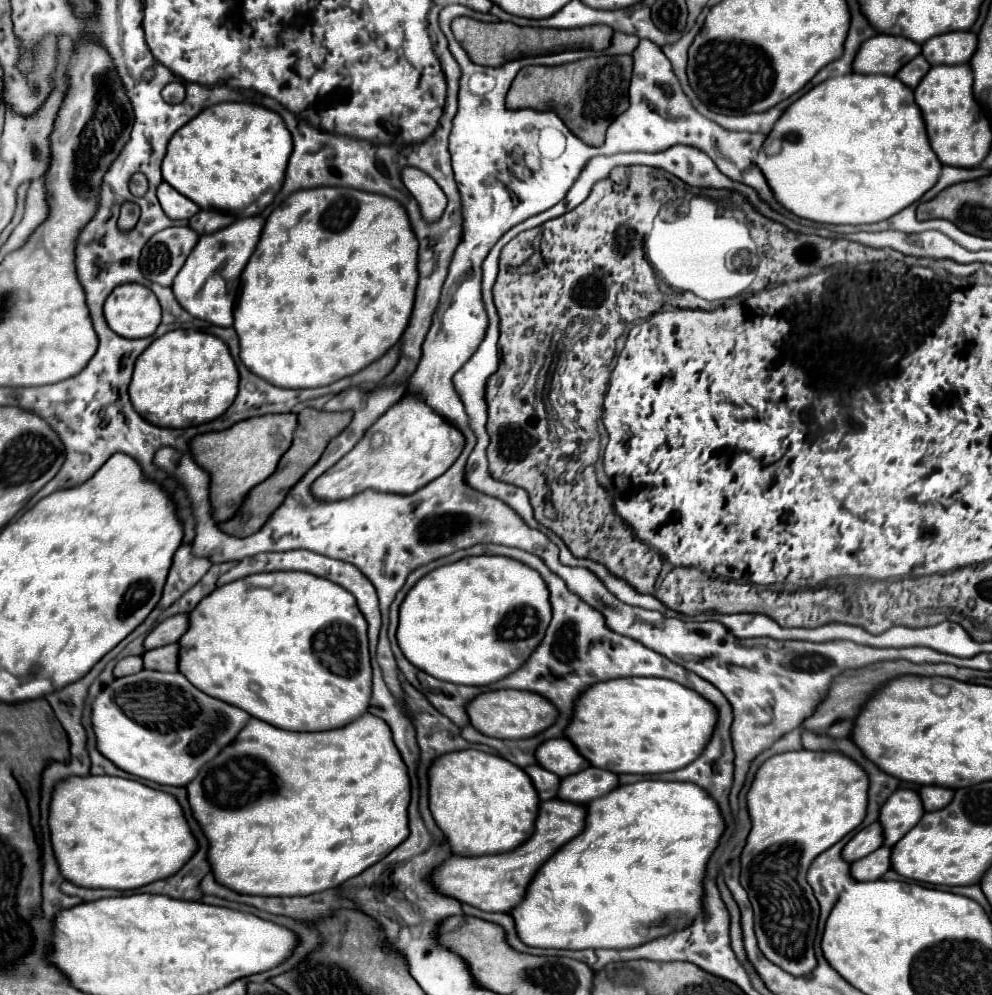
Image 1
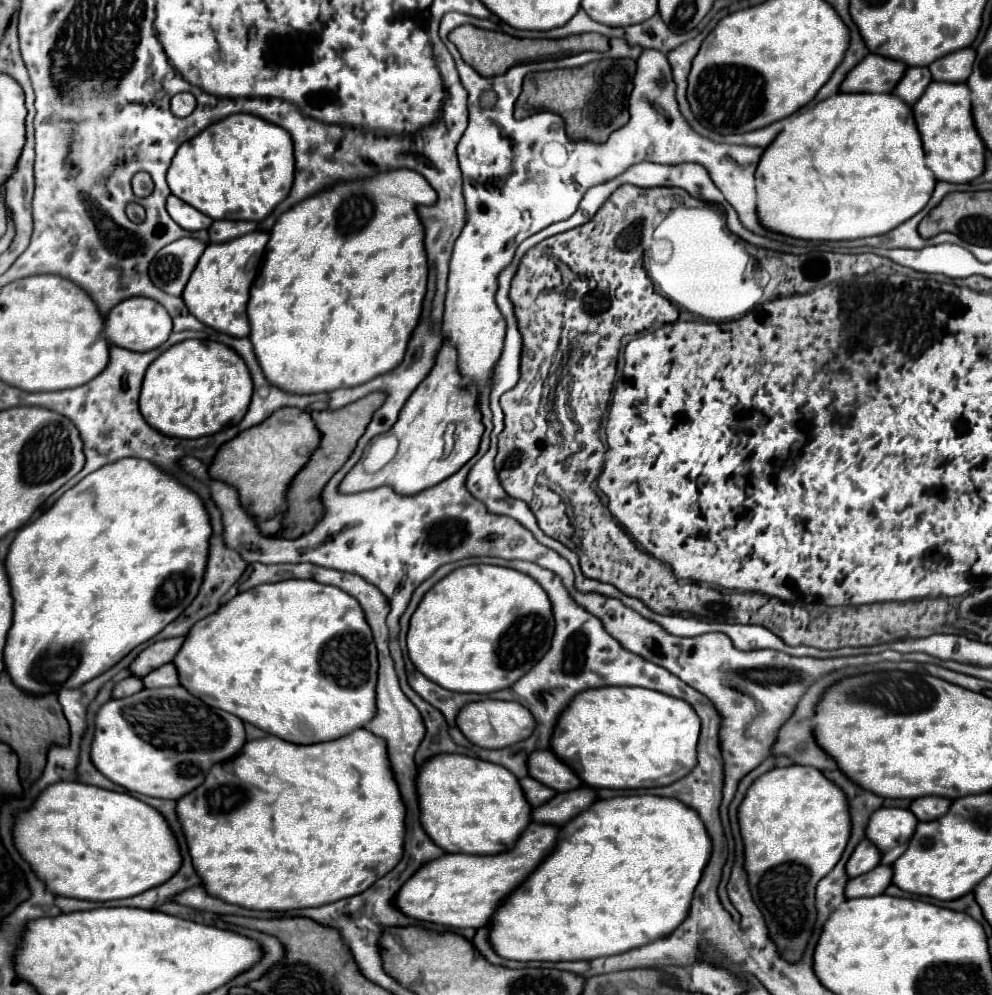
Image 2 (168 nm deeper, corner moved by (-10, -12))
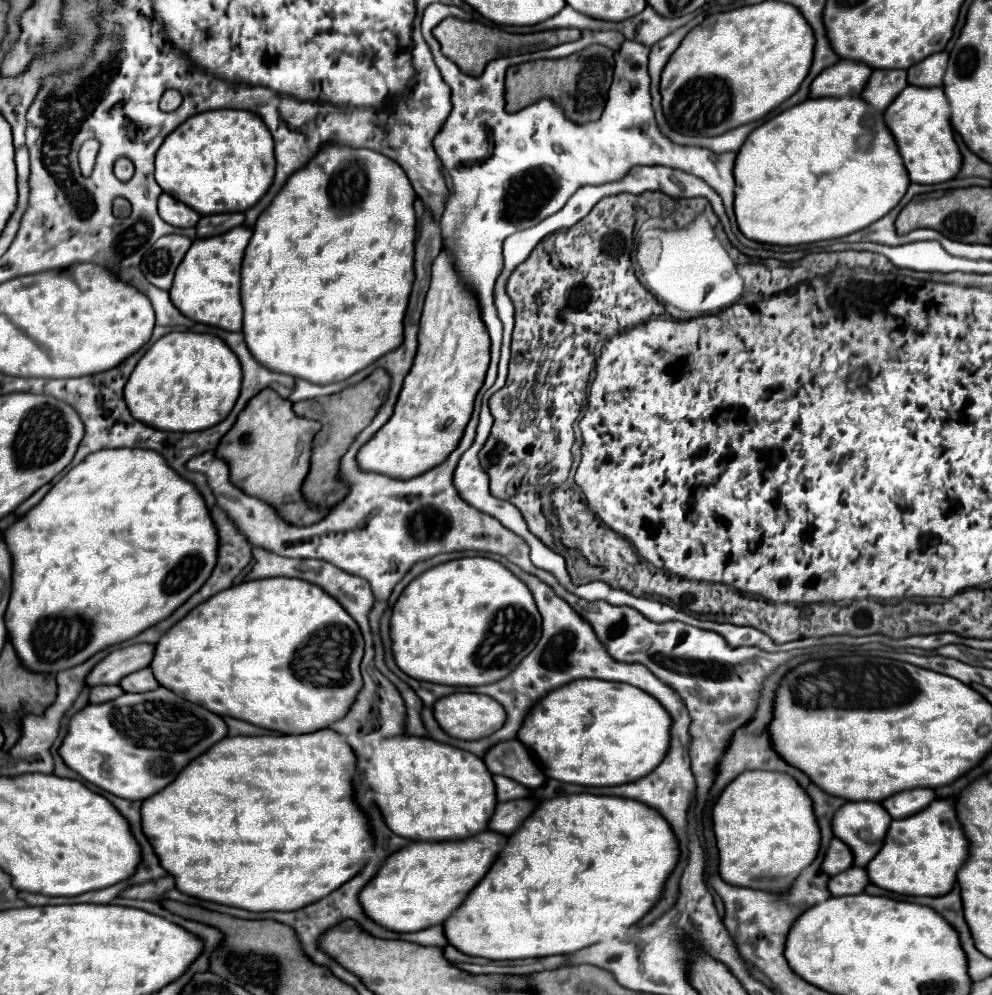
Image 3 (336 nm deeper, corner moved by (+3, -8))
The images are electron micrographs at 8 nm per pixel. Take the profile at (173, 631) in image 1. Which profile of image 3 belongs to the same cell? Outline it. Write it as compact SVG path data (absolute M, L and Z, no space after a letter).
M134 644L114 650L94 666L94 670L88 674L86 686L94 688L100 684L118 684L124 676L146 668L152 662L152 654L152 644Z

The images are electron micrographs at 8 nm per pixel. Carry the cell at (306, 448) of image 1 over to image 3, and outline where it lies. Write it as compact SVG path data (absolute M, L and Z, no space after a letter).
M376 368L368 378L364 378L362 382L358 382L354 386L344 388L338 394L330 394L330 396L312 400L312 402L310 400L302 400L302 402L296 402L292 406L292 410L298 416L314 418L314 420L324 424L322 436L314 438L312 468L310 468L310 474L308 474L304 486L302 486L304 496L308 500L312 500L314 504L332 506L334 502L340 502L348 494L348 484L340 480L340 460L346 454L346 450L350 448L350 444L354 442L354 438L372 422L372 418L376 416L378 408L384 404L386 394L388 394L388 384L390 384L388 372L384 372L384 368Z

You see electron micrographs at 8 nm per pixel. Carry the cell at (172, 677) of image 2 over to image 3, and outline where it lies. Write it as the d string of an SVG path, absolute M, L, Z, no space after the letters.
M142 668L120 680L120 688L124 692L148 692L148 690L156 690L158 686L160 684L156 684L150 668Z

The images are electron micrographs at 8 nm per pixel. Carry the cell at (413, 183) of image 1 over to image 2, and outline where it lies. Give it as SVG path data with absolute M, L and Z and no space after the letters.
M391 170L389 174L379 174L377 178L373 176L371 180L337 184L335 188L329 188L321 192L319 196L311 196L309 200L303 200L301 204L281 214L281 218L275 222L271 230L271 240L267 244L265 260L261 268L261 280L257 280L257 284L253 284L253 288L250 289L246 310L249 324L251 324L249 340L253 344L255 356L259 358L263 374L271 384L277 384L277 388L285 392L301 392L301 394L333 392L337 388L353 388L353 386L365 384L373 380L375 376L385 374L393 370L397 364L401 364L407 342L421 318L421 306L427 292L427 276L429 276L427 256L423 250L423 226L417 216L416 204L433 206L435 202L437 202L437 192L421 174L413 170Z

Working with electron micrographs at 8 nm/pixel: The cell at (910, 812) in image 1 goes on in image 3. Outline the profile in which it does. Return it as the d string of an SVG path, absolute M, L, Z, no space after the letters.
M846 802L832 818L832 832L836 838L844 840L852 848L854 864L864 868L872 860L872 856L876 856L876 852L882 848L890 822L892 818L888 816L888 812L876 802Z

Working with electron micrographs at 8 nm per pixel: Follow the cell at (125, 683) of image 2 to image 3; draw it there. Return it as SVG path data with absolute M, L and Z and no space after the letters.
M96 686L90 690L90 704L102 704L108 700L114 700L124 690L120 686Z

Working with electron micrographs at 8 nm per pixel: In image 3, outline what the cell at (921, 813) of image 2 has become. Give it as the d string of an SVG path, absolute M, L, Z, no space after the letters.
M914 788L914 790L900 792L896 796L886 798L882 802L882 806L892 818L906 818L906 816L912 816L912 814L924 810L934 798L936 798L936 794L932 788Z

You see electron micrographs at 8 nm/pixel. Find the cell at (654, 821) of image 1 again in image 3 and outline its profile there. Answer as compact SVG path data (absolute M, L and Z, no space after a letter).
M594 794L538 798L538 804L532 816L528 816L528 820L516 832L508 836L506 846L498 852L496 862L486 872L484 880L476 884L472 896L468 896L468 900L464 900L464 904L460 904L456 912L452 912L452 920L448 920L448 924L442 924L442 928L448 942L468 956L480 956L488 960L518 960L518 958L542 958L542 956L552 956L552 954L572 954L592 944L598 944L602 940L608 940L612 936L618 936L622 930L636 924L660 898L662 884L668 872L672 872L676 862L678 862L678 842L672 830L668 828L668 822L660 818L656 810L636 800L626 800L626 798L616 798L616 796L594 796Z

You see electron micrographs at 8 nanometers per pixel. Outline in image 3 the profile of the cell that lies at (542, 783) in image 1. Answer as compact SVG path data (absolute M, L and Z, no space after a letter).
M494 776L494 784L496 784L496 798L498 798L498 802L528 798L532 794L528 788L522 788L520 784L516 784L514 780L510 780L506 776Z

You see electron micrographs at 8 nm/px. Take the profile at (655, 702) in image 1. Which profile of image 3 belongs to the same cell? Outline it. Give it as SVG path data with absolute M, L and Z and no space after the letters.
M582 678L538 700L524 718L518 740L538 758L548 778L580 786L618 786L646 776L670 744L670 716L636 686Z

